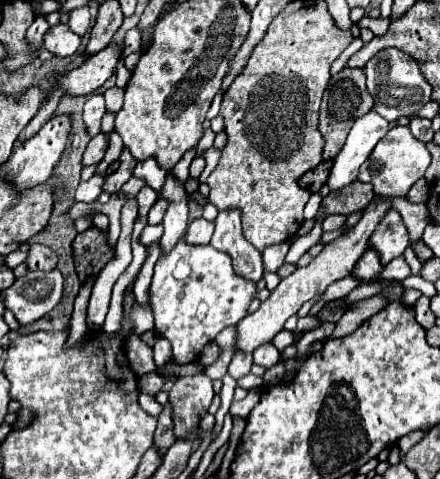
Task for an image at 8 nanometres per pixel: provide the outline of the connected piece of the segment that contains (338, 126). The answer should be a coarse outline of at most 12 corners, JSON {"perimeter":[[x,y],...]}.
{"perimeter":[[362,69],[332,75],[322,99],[324,159],[340,153],[374,99]]}

